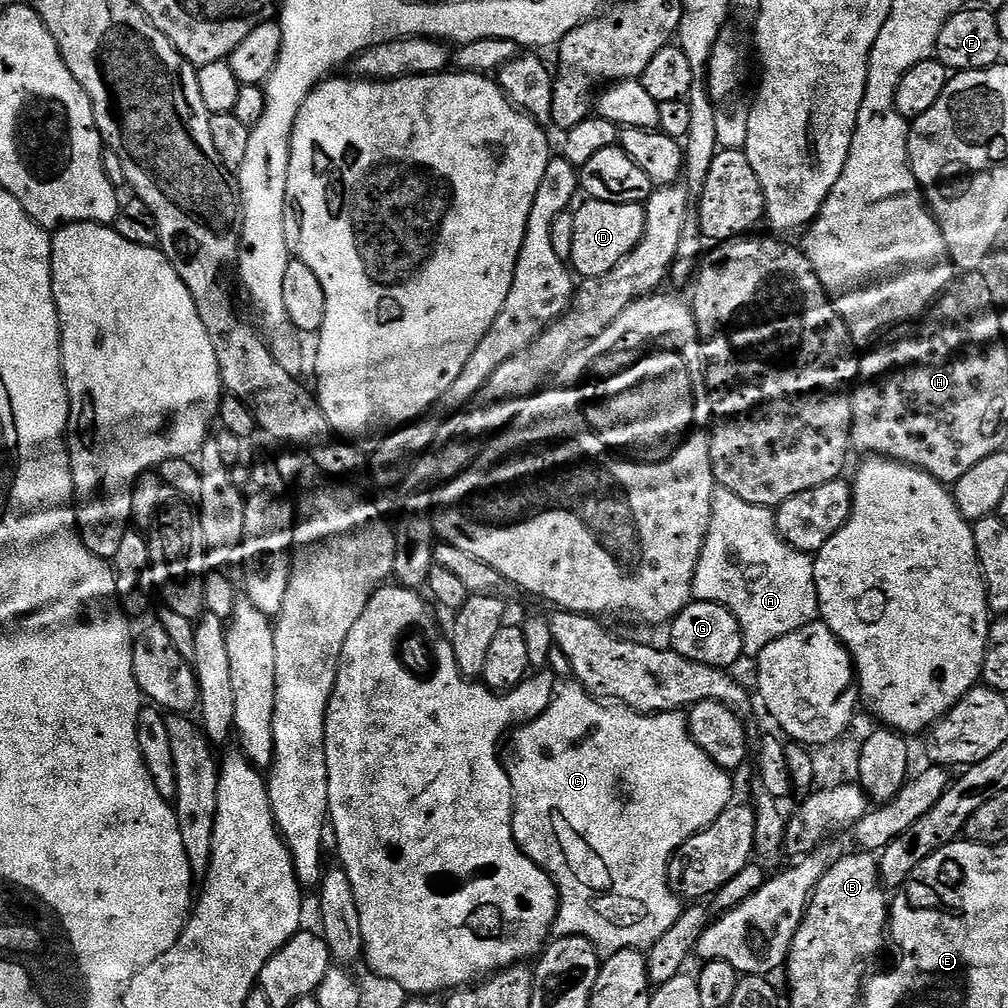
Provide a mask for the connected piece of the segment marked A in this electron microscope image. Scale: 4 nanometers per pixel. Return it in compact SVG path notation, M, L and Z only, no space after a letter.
M717 487L712 499L712 517L706 542L698 558L698 570L694 570L692 594L697 600L728 608L730 614L738 618L744 656L755 658L762 654L766 646L770 646L770 642L786 638L786 634L794 634L794 630L802 630L802 626L817 623L820 603L812 562L813 557L809 553L794 550L776 533L776 513L773 509L742 502L738 494L730 494L730 490Z

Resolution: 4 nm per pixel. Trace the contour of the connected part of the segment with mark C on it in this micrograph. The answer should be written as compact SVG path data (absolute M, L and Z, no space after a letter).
M564 682L556 689L550 706L538 718L517 727L512 740L512 829L520 849L537 866L551 876L560 892L560 905L556 911L556 921L552 924L556 936L581 936L595 946L601 957L607 958L622 950L647 950L652 947L674 922L678 922L682 911L682 900L668 885L668 864L680 851L684 843L697 832L708 828L732 804L732 777L707 756L692 741L688 733L688 717L678 712L636 712L633 708L613 706L591 696L582 685Z

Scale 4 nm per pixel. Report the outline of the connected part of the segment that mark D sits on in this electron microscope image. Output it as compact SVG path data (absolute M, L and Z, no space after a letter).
M589 199L583 203L574 212L574 250L570 264L577 277L601 276L614 270L621 258L630 255L644 237L644 204L619 204Z

